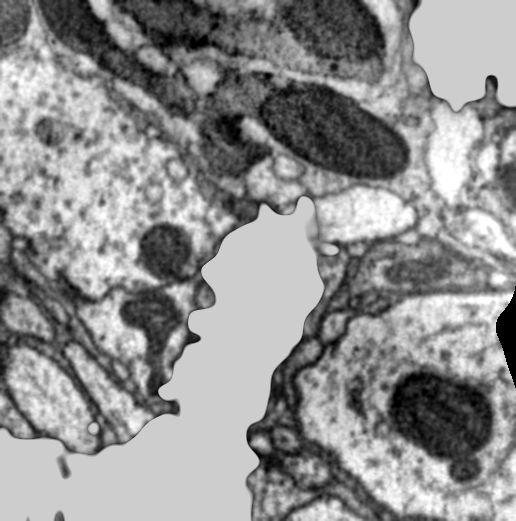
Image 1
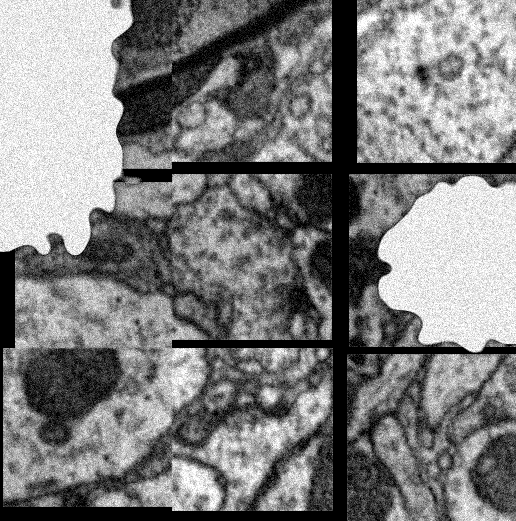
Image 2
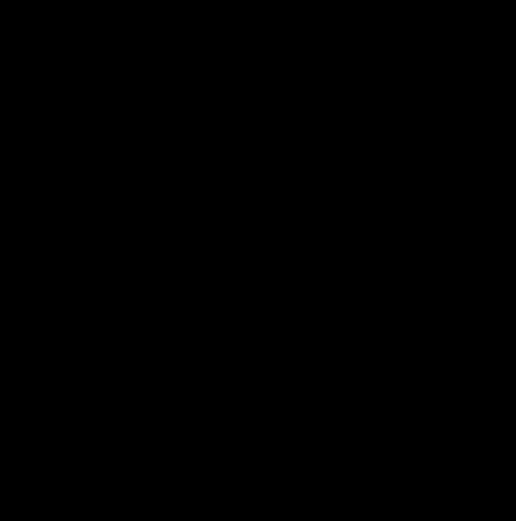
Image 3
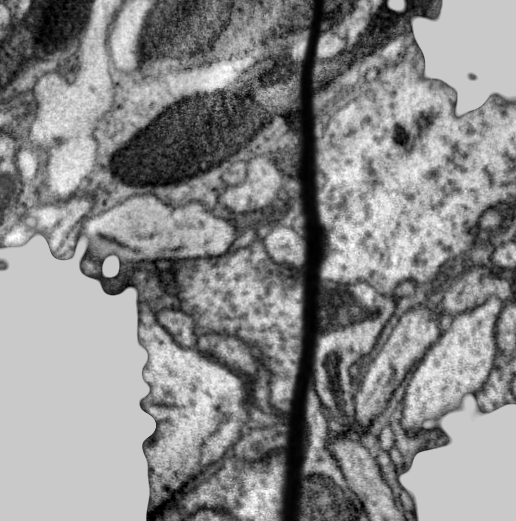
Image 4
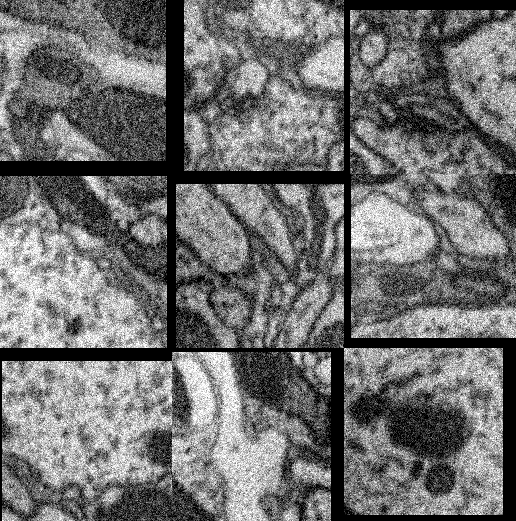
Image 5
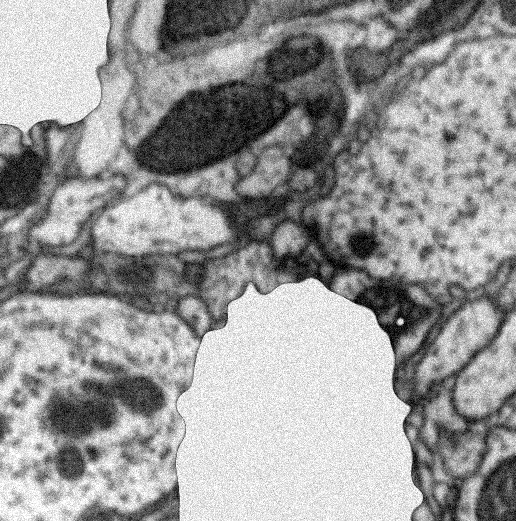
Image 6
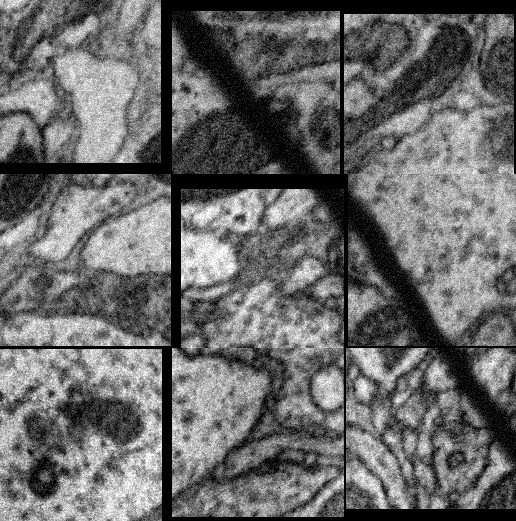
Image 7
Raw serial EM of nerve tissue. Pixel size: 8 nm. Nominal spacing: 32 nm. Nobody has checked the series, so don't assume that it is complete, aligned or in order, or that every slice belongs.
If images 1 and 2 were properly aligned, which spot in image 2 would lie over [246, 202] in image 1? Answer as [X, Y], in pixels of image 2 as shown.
[233, 147]

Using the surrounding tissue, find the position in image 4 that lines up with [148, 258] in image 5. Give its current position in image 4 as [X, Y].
[328, 68]

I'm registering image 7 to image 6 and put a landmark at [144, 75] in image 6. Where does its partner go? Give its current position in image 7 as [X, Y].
[150, 75]

